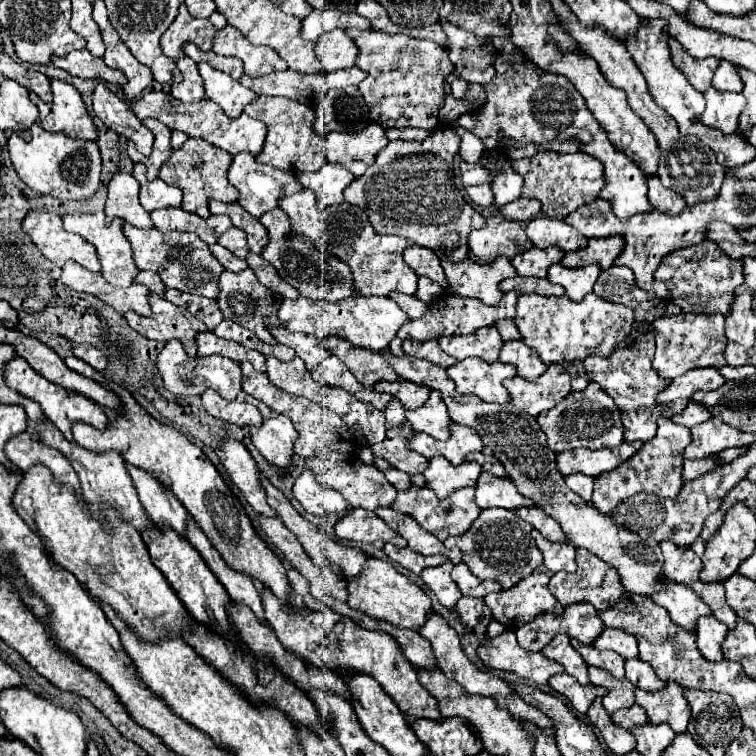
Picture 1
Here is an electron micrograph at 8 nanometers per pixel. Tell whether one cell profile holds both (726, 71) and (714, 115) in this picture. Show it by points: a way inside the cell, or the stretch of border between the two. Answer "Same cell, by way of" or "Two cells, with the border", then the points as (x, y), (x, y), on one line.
Two cells, with the border (713, 86), (717, 90), (723, 92), (742, 93)

